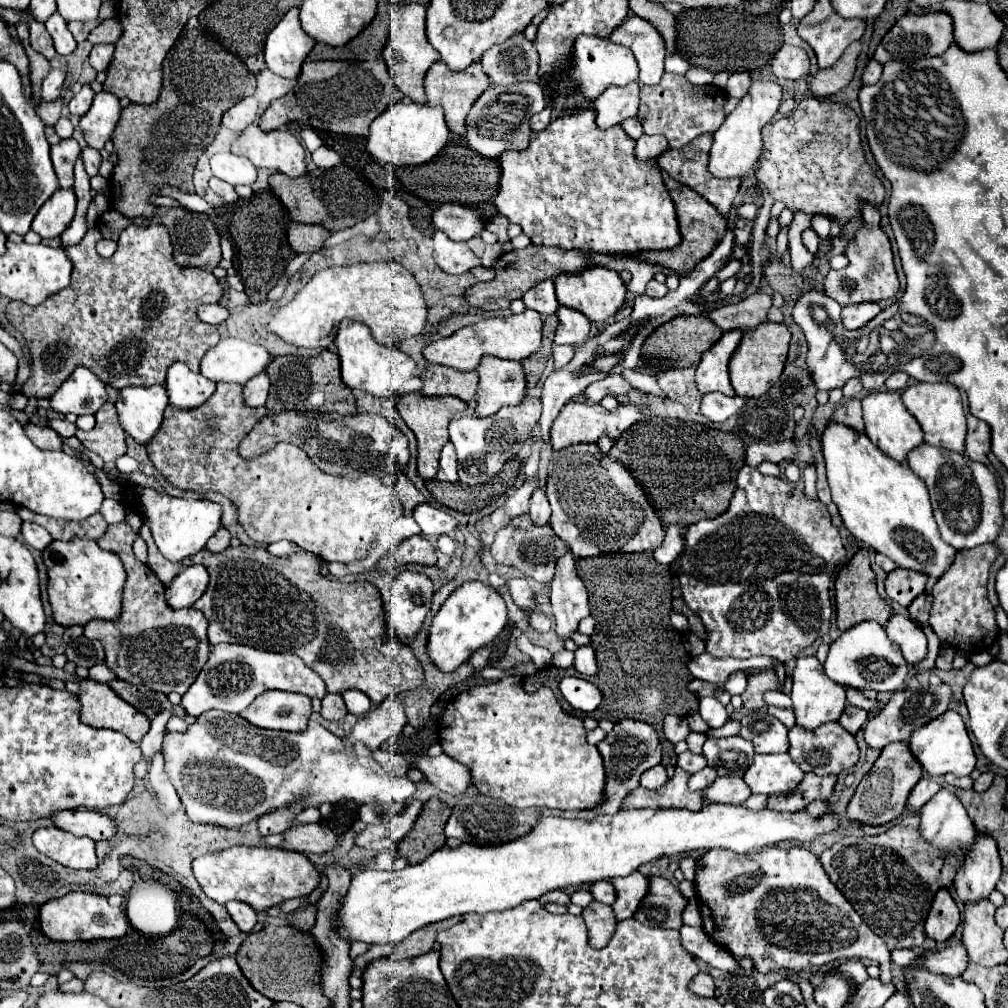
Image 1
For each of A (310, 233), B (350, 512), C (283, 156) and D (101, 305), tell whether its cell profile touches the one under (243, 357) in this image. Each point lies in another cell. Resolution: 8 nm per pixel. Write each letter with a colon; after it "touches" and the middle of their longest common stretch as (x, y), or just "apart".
A: apart
B: touches (230, 383)
C: apart
D: touches (205, 353)

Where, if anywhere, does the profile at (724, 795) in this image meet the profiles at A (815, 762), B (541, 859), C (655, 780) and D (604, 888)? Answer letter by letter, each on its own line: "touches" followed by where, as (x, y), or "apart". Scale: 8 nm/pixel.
A: apart
B: touches (727, 803)
C: apart
D: apart

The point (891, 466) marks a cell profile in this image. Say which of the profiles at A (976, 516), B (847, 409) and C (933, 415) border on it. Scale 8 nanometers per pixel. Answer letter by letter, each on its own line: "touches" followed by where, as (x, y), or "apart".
A: touches (930, 505)
B: touches (847, 425)
C: apart

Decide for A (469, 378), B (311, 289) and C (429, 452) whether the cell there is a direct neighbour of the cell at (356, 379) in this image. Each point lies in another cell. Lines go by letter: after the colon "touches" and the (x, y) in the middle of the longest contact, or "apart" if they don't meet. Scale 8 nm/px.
A: touches (421, 380)
B: touches (369, 332)
C: touches (407, 393)

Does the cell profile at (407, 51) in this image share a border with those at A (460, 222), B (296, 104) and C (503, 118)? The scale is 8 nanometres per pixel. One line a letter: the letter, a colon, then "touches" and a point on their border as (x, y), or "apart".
A: apart
B: touches (394, 82)
C: apart

